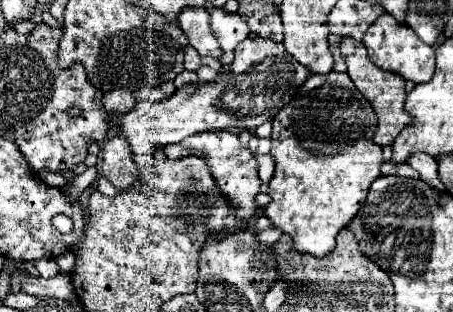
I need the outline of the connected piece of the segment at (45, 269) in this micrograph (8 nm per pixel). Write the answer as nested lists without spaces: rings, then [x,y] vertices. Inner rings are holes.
[[[39,259],[39,261],[35,261],[35,267],[39,269],[41,277],[53,277],[53,275],[63,273],[61,267],[57,265],[57,261],[53,261],[53,259]]]

